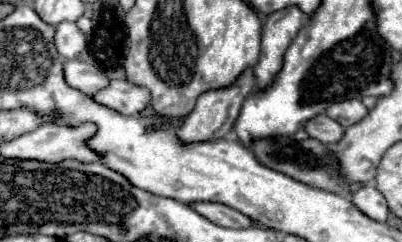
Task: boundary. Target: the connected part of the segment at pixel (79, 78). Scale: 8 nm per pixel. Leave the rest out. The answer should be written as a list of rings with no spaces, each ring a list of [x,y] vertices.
[[[67,60],[65,76],[67,76],[67,84],[71,84],[73,88],[79,88],[87,94],[95,94],[109,86],[109,78],[103,70],[91,66],[87,62],[81,62],[81,60]]]

